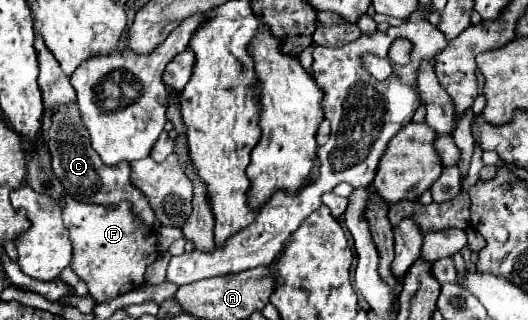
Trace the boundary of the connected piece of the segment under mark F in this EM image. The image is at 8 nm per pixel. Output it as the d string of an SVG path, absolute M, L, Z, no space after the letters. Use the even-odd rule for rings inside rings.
M69 197L63 209L63 223L71 233L71 269L87 283L89 295L97 303L111 301L117 295L137 289L143 283L147 265L159 257L155 249L155 231L135 219L129 203L87 205Z

